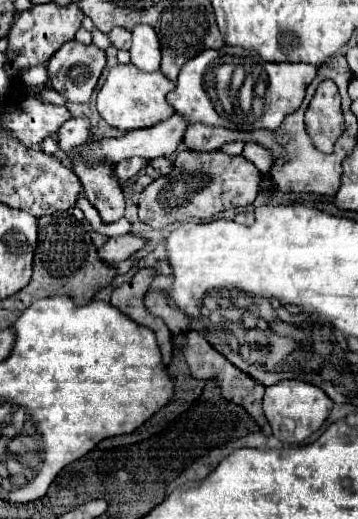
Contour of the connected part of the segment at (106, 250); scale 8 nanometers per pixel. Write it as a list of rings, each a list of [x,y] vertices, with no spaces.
[[[128,233],[122,237],[110,237],[98,249],[98,255],[104,263],[116,265],[116,263],[128,259],[130,255],[134,255],[138,249],[142,249],[142,245],[144,245],[144,239],[134,235],[134,233]]]

